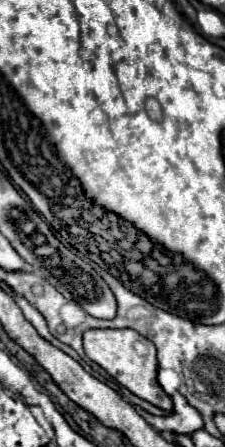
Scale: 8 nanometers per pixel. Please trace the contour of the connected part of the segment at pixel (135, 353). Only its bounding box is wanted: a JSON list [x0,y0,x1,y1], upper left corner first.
[83,329,173,411]

